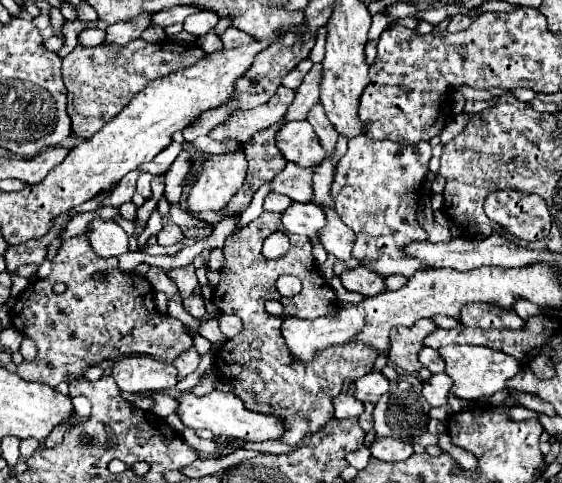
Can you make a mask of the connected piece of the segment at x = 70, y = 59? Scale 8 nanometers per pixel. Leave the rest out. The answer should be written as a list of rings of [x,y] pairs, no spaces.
[[[134,39],[126,47],[116,43],[102,43],[98,47],[76,45],[76,49],[62,61],[62,79],[68,89],[68,115],[72,121],[72,131],[82,139],[90,139],[150,81],[184,67],[192,67],[204,55],[206,53],[198,45],[184,45],[172,39],[160,43]]]

